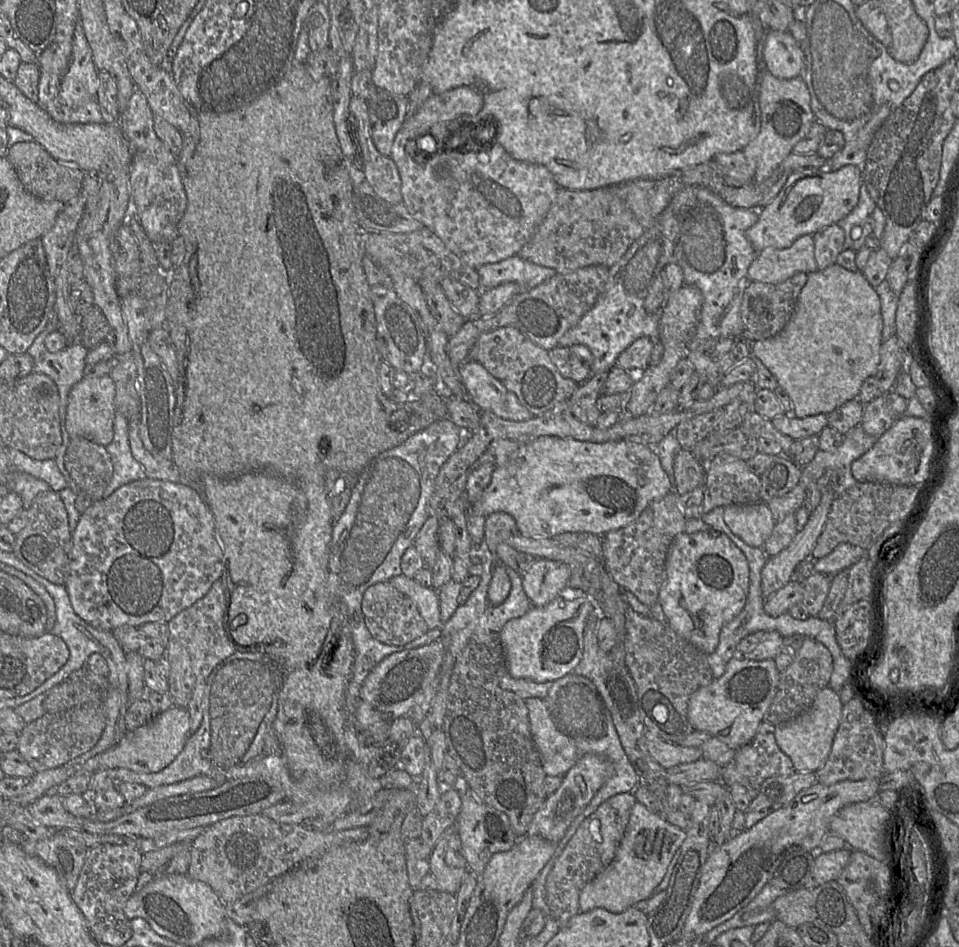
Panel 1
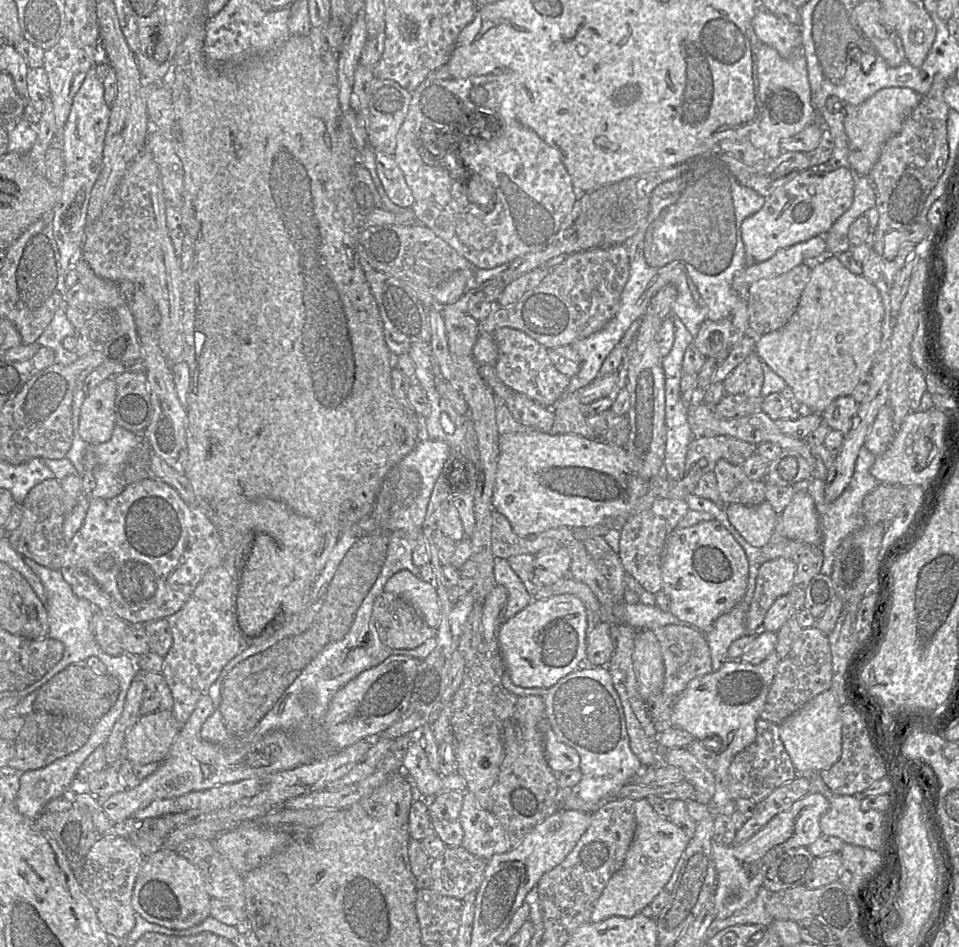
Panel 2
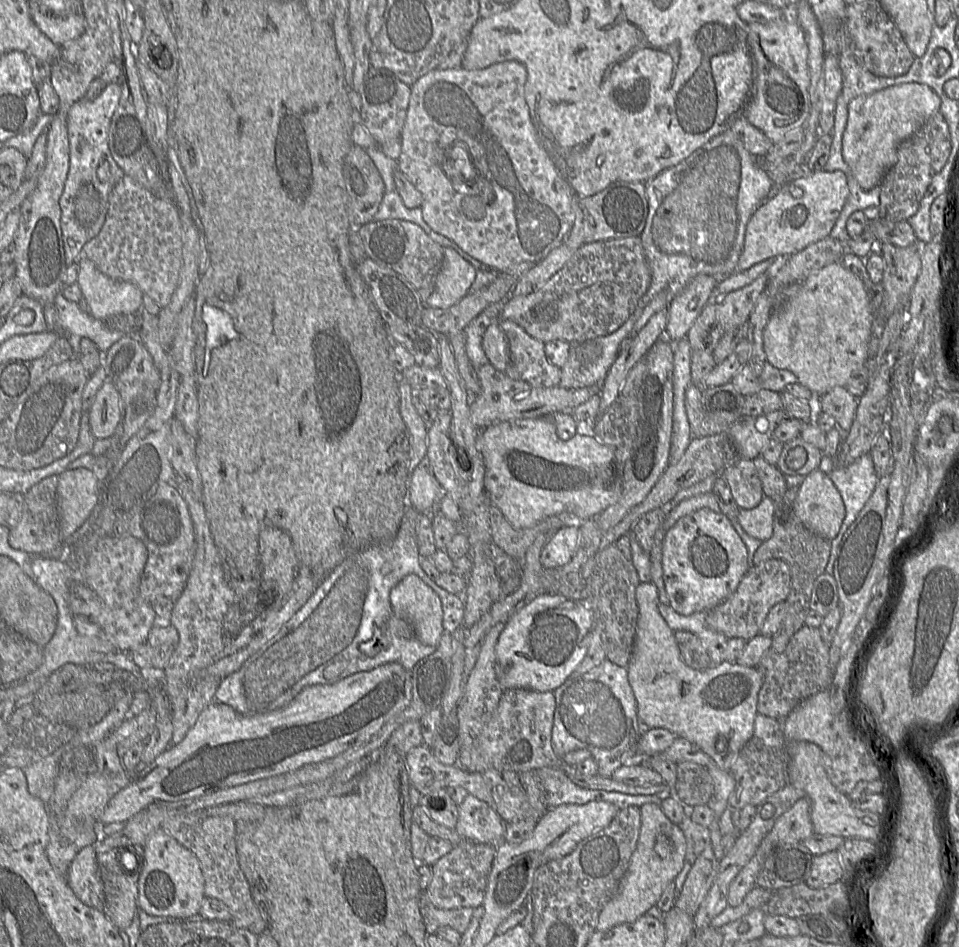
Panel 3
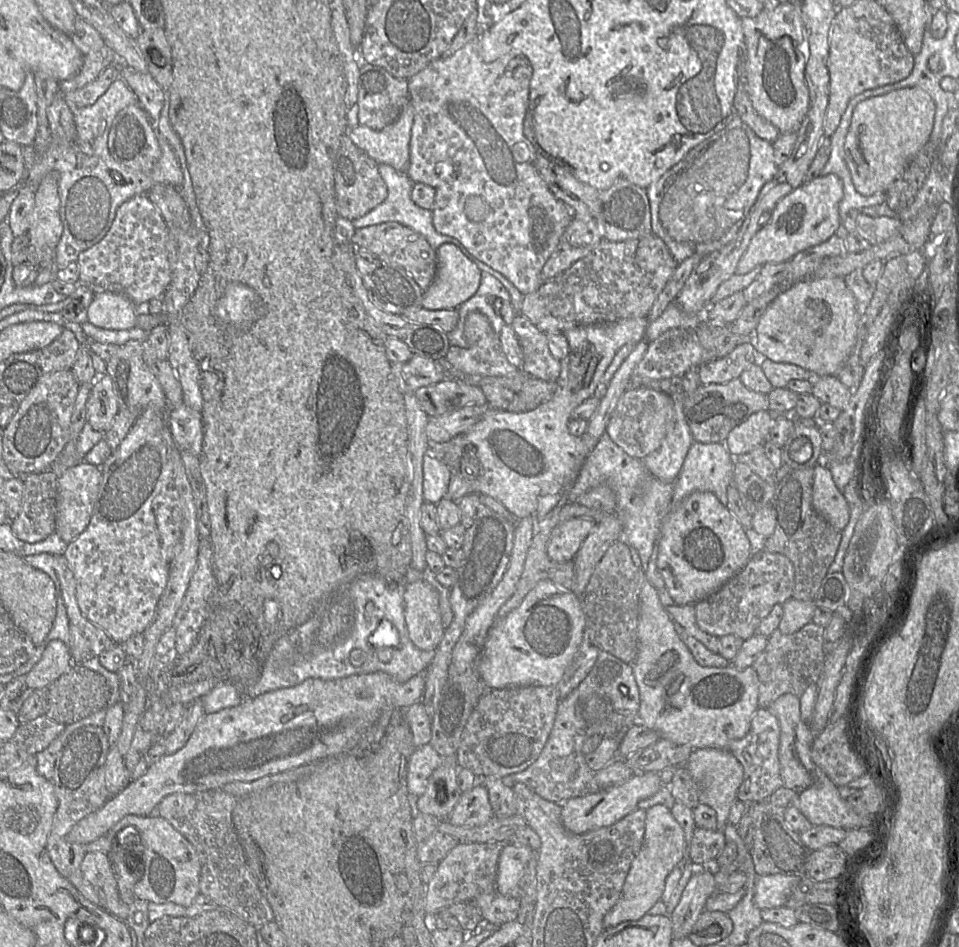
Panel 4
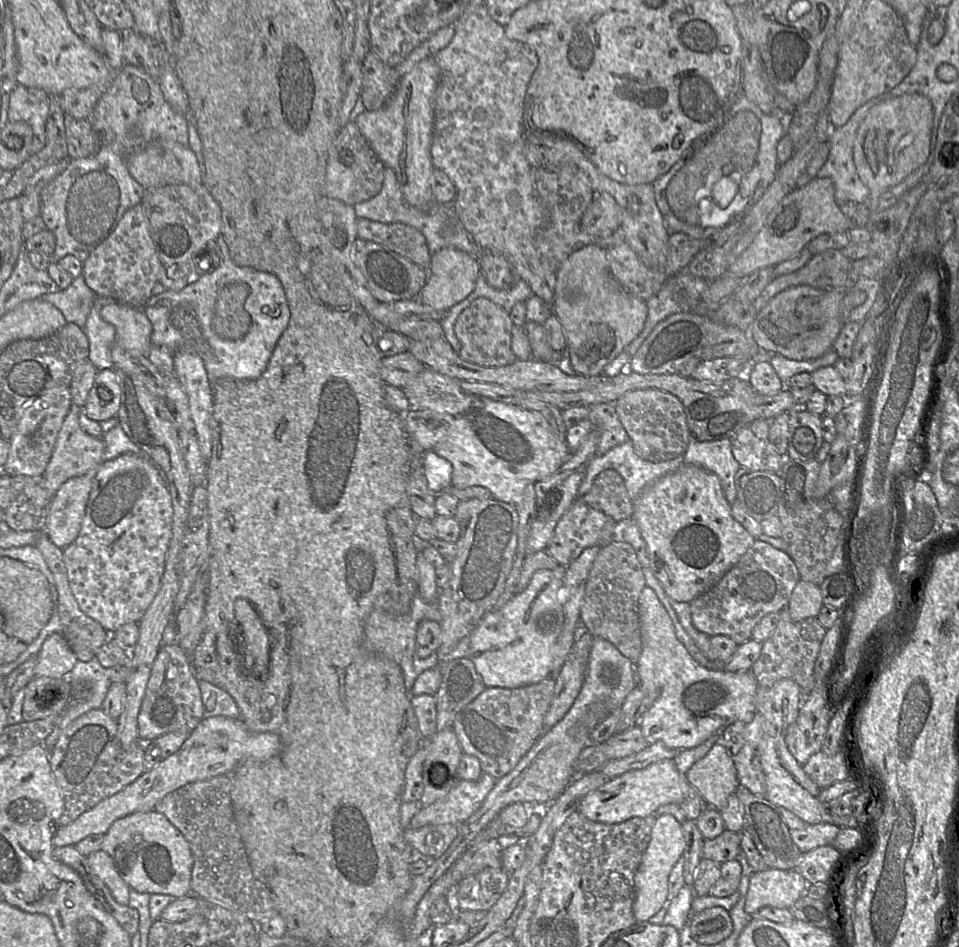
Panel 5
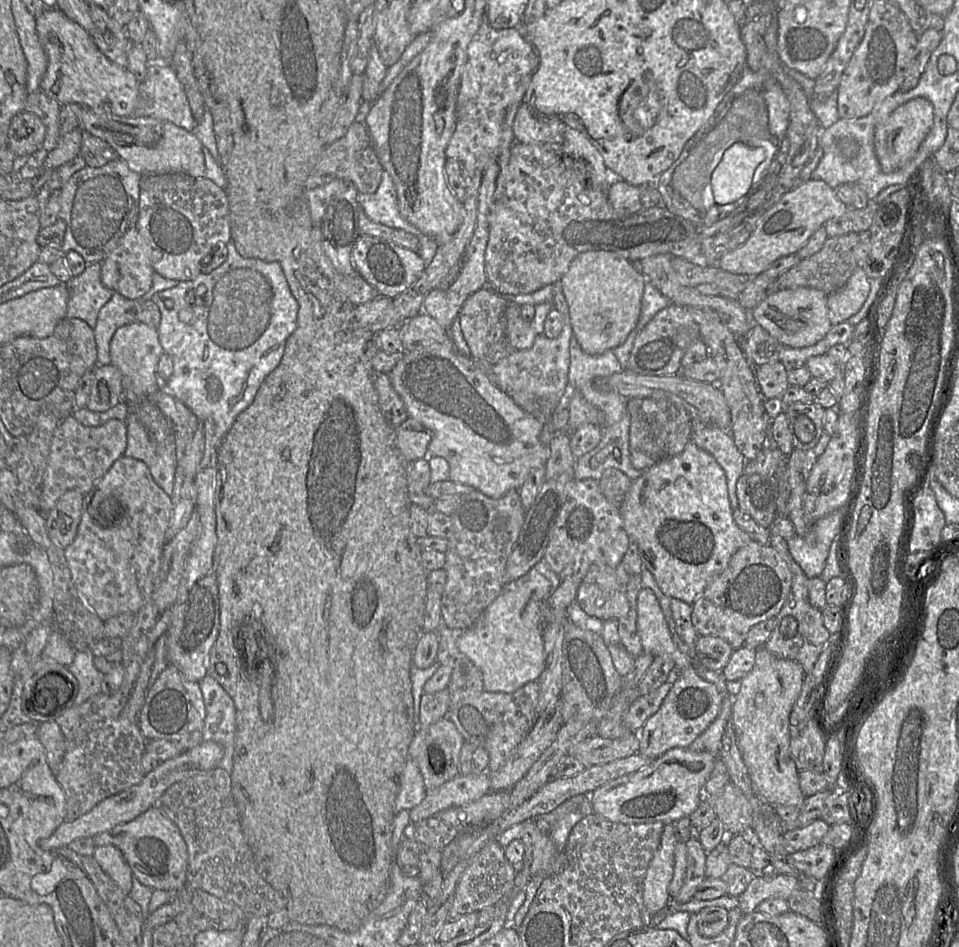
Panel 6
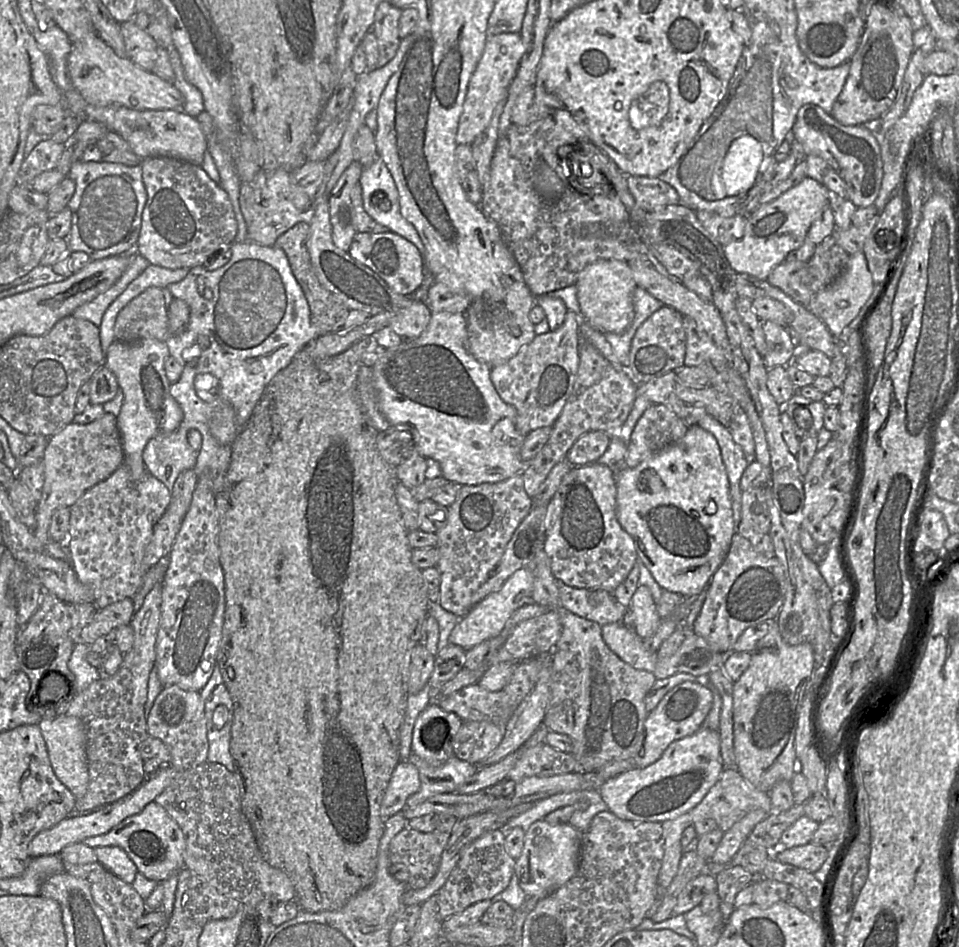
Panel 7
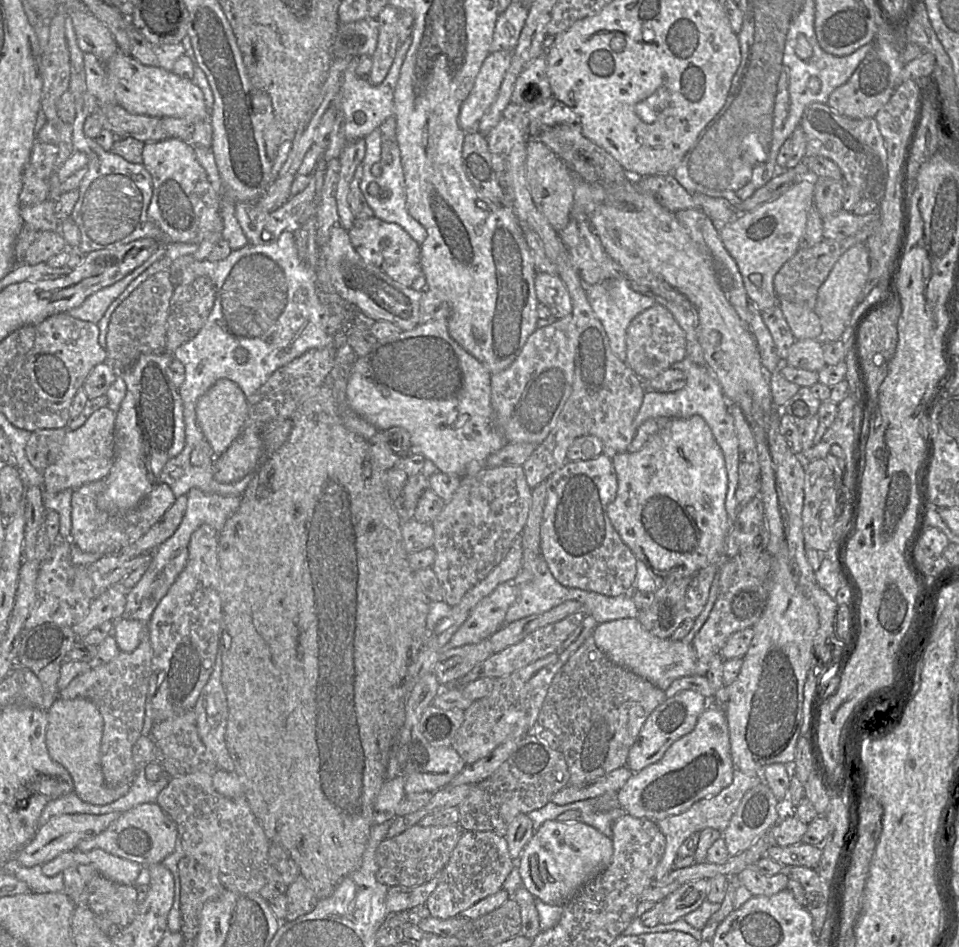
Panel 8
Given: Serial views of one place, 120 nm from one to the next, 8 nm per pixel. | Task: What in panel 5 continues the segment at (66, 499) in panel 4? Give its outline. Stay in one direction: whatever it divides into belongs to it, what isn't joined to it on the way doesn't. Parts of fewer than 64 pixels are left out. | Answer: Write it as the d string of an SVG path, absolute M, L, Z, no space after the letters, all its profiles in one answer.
M88 473L68 479L56 491L44 532L57 547L64 549L78 536L92 483L93 473Z

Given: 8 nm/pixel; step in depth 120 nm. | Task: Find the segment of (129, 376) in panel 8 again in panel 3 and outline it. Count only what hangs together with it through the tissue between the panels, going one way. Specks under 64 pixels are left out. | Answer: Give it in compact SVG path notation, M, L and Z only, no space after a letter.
M80 257L78 264L77 283L91 316L105 321L117 314L138 315L143 306L143 293L136 285L109 278L85 257Z

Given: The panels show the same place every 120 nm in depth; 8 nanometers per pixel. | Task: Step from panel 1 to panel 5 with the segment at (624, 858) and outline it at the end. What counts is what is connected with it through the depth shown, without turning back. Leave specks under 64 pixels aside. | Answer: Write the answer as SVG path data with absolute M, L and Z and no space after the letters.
M670 814L659 816L651 830L649 844L634 875L635 899L632 910L637 922L648 921L665 905L669 875L684 849L685 840L680 822Z

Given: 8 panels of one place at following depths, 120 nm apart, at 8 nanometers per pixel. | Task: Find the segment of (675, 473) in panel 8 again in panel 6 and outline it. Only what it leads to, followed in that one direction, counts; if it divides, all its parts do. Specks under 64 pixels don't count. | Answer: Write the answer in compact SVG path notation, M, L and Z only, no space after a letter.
M692 440L680 454L664 459L647 468L638 479L632 481L620 507L620 514L629 538L638 546L643 566L654 576L661 591L669 598L676 598L688 604L693 604L702 595L710 582L727 568L732 556L740 548L753 541L733 518L733 509L729 501L727 478L724 470L710 453L699 448Z

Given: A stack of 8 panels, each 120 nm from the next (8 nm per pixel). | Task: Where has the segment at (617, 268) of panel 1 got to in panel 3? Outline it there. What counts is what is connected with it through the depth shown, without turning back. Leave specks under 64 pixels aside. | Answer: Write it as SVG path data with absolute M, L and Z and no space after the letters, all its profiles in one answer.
M731 128L712 137L703 146L696 149L678 164L662 170L651 180L644 183L648 214L643 232L640 235L644 255L650 268L651 282L638 307L628 320L616 331L596 338L602 347L599 358L590 365L580 361L577 348L572 345L567 362L562 368L560 385L564 388L582 388L592 385L602 385L605 377L615 362L624 339L630 336L635 322L646 305L659 292L667 289L673 298L698 274L715 277L723 281L736 270L738 260L744 247L746 226L754 211L769 197L772 181L760 167L756 158L743 145Z

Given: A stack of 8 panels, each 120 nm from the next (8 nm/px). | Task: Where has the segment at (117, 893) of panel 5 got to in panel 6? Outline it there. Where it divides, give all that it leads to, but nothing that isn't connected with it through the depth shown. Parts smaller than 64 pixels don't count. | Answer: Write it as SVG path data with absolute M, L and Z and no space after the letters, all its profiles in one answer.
M112 845L98 846L95 849L93 858L123 892L130 893L133 872L118 848Z

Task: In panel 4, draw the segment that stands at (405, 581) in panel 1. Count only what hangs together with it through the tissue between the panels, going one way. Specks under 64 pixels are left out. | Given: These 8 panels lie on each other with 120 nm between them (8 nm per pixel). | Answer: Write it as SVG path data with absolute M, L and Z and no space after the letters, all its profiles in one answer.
M428 582L408 584L403 595L404 616L410 640L420 650L436 650L444 636L439 594Z

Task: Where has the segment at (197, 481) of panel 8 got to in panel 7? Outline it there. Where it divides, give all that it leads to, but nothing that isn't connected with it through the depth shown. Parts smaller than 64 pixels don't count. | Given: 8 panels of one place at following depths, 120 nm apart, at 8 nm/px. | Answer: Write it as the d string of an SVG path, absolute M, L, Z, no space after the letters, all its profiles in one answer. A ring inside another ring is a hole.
M180 429L168 434L158 435L150 439L143 450L143 461L146 470L152 476L161 481L172 494L174 483L178 475L188 469L193 469L196 465L198 452L195 451L191 445L187 445L185 434L180 435ZM158 451L165 453L165 459L159 460L157 457Z

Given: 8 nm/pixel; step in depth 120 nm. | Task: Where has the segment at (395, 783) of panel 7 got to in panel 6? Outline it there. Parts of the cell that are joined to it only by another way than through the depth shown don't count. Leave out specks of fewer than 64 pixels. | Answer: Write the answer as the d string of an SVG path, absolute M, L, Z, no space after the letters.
M408 757L402 772L400 787L394 802L394 812L411 810L425 797L423 777L416 763Z

